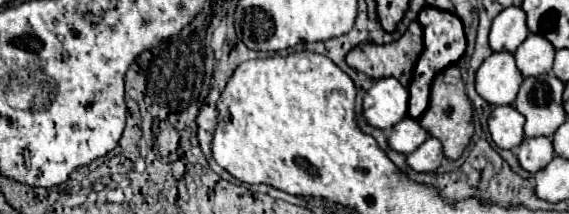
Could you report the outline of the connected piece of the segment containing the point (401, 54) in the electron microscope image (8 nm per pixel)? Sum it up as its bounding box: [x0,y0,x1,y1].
[346,22,422,86]

